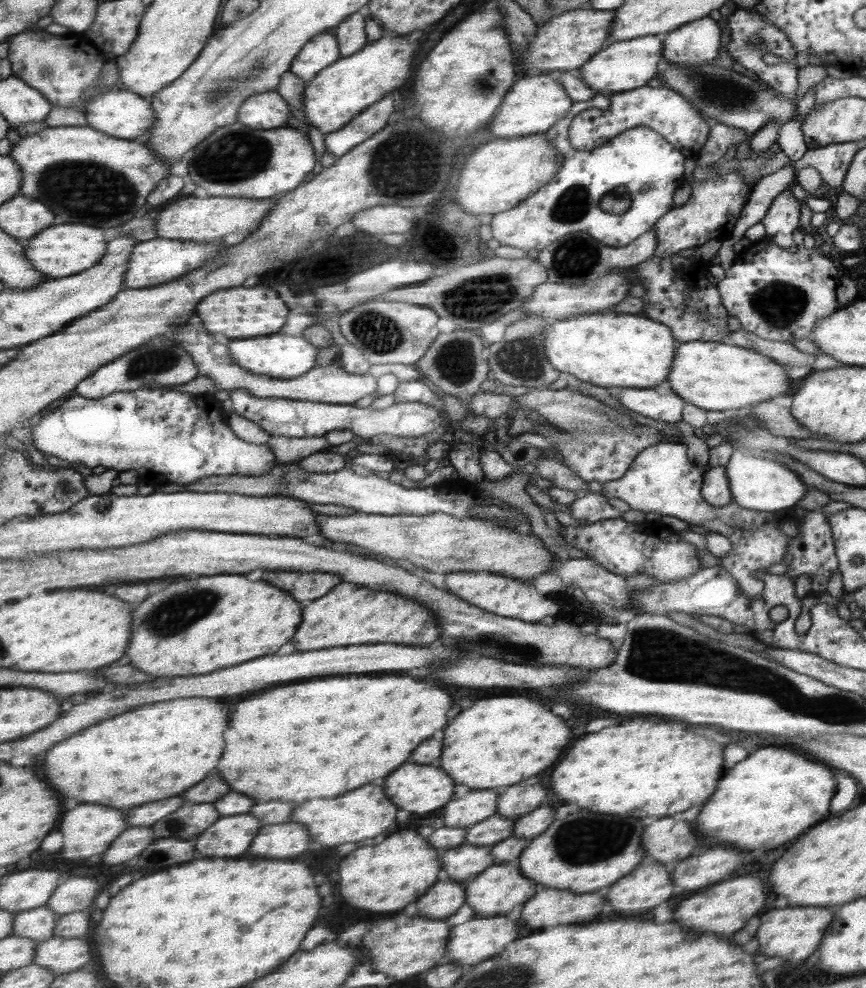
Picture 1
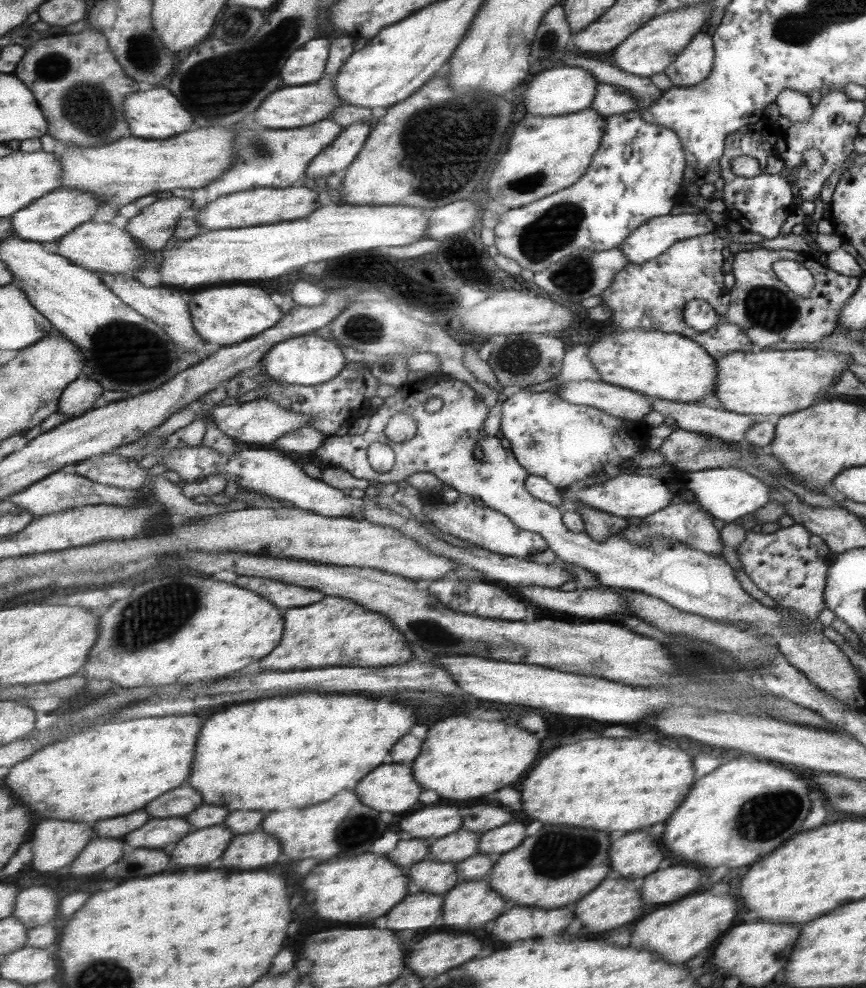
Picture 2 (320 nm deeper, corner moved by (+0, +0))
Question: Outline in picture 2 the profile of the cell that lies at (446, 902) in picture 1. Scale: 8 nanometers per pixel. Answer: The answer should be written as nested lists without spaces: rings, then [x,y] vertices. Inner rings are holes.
[[[413,894],[407,896],[405,902],[395,906],[389,918],[389,928],[391,930],[423,930],[431,928],[437,918],[443,914],[443,902],[445,896],[437,894]]]

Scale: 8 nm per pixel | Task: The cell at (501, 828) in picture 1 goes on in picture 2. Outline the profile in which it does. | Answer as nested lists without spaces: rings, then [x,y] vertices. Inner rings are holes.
[[[459,830],[455,834],[449,834],[435,844],[431,844],[431,852],[427,858],[435,858],[439,862],[463,862],[477,854],[479,838],[473,832]]]

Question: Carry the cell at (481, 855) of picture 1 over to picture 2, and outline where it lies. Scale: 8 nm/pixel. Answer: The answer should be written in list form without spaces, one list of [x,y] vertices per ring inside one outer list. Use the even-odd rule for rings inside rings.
[[[419,862],[411,868],[411,886],[413,892],[429,892],[429,894],[445,894],[459,884],[459,874],[455,864],[445,862]]]

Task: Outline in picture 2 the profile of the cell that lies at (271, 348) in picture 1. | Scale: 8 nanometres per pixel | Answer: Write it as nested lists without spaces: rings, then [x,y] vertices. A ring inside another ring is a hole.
[[[299,336],[280,342],[266,355],[263,362],[265,372],[277,381],[285,381],[289,384],[301,384],[301,386],[325,384],[337,378],[346,367],[347,358],[341,346],[337,344],[339,342],[331,342],[319,336]]]

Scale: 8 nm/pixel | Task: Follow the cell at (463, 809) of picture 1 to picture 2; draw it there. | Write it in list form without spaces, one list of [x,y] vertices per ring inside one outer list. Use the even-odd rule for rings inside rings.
[[[429,806],[417,810],[415,814],[407,816],[401,822],[401,828],[409,832],[413,838],[429,840],[429,838],[443,838],[453,834],[463,826],[463,818],[459,808],[455,806]]]

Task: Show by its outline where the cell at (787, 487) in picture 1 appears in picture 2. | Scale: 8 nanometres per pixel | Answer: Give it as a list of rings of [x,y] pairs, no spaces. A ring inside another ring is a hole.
[[[731,466],[685,472],[684,481],[686,490],[693,494],[693,501],[697,502],[702,510],[706,510],[713,519],[717,518],[724,523],[731,523],[736,518],[741,519],[745,514],[754,513],[771,499],[770,488],[756,477]]]

